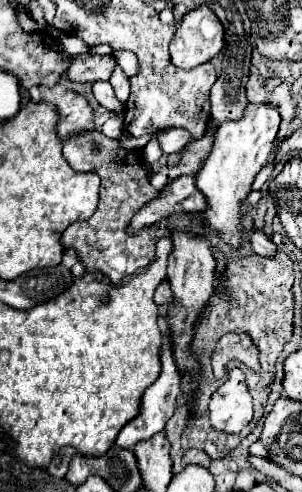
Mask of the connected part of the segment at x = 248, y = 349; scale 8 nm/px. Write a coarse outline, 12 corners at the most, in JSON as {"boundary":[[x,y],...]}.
{"boundary":[[225,334],[211,355],[213,374],[226,374],[238,358],[255,372],[259,351],[249,336]]}

